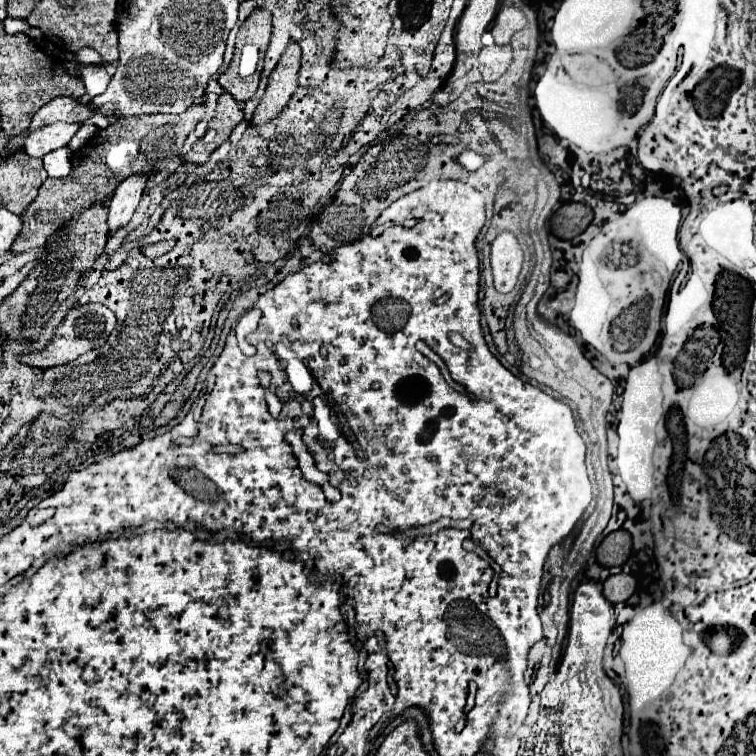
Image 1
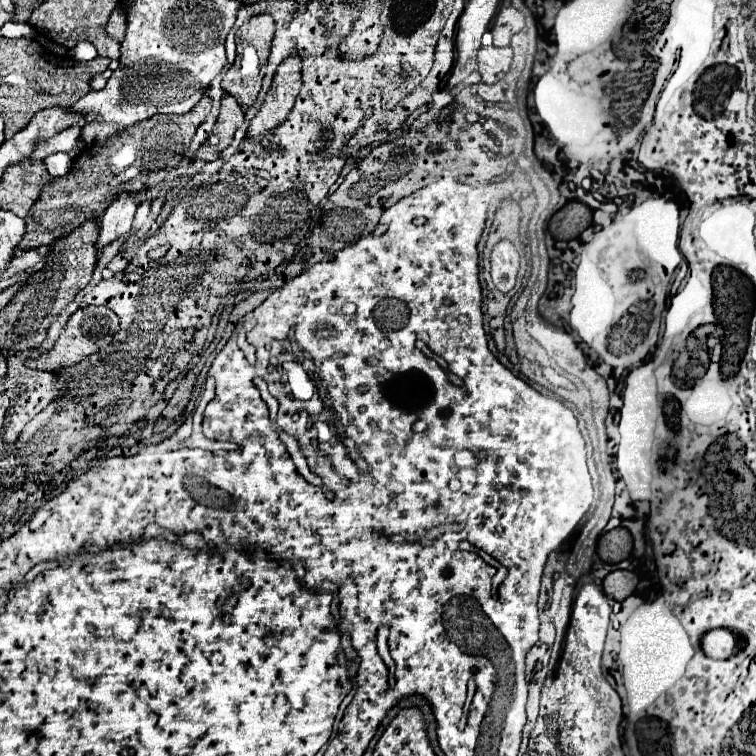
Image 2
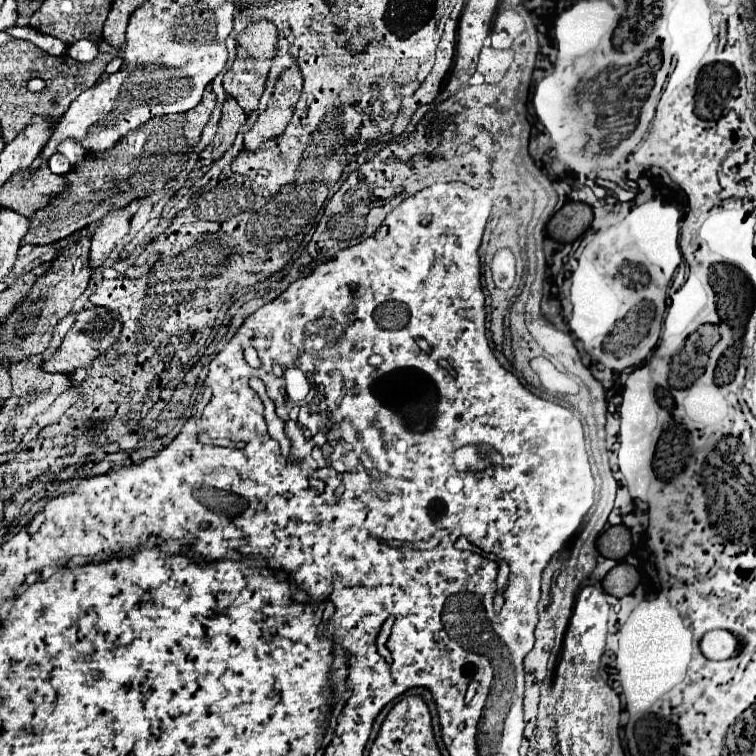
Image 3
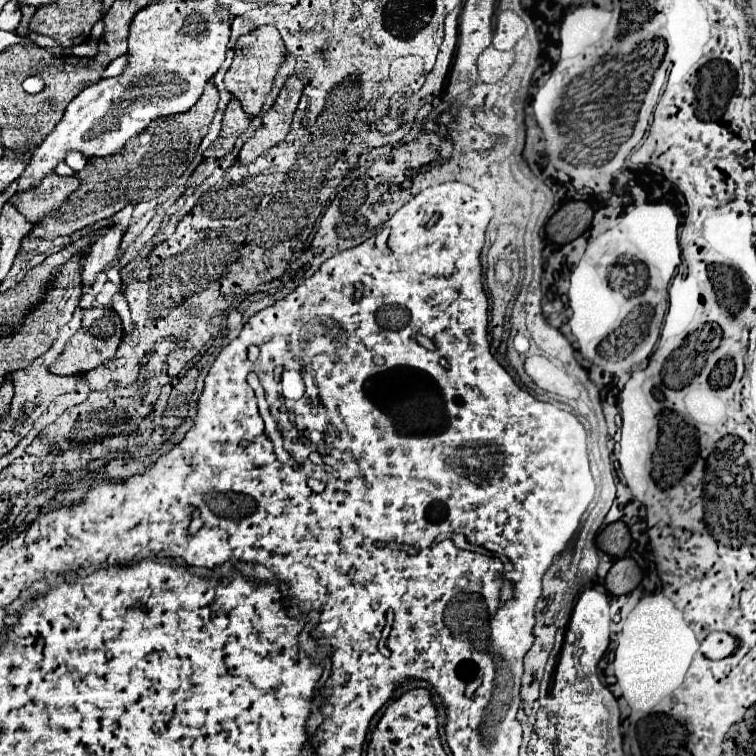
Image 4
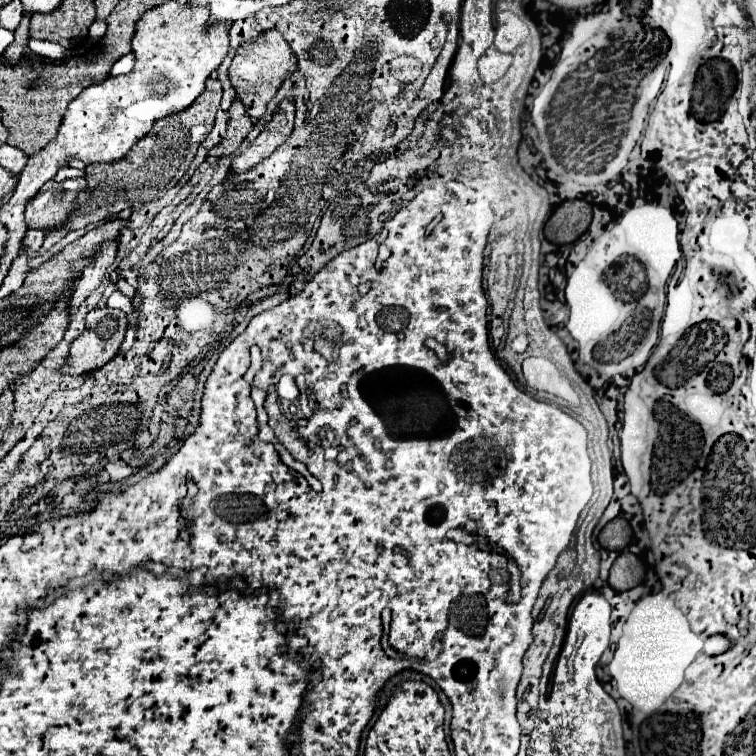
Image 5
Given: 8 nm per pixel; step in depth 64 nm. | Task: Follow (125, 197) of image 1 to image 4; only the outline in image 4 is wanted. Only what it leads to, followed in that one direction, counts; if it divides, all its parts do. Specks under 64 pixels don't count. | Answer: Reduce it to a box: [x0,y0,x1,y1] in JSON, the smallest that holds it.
[82,224,122,292]

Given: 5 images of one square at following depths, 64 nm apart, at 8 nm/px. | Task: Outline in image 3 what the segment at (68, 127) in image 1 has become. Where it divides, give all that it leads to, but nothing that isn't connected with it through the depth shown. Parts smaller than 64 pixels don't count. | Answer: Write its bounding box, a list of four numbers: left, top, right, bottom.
[58,140,86,168]

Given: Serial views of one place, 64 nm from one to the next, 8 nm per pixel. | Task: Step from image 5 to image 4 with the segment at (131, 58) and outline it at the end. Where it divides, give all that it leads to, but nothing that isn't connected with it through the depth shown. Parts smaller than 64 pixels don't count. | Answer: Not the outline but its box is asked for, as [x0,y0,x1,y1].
[102,55,127,79]

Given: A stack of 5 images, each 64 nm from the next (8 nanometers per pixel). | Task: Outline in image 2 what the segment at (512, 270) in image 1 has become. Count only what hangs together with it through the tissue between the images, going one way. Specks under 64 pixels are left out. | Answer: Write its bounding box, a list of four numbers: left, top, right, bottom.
[492,240,520,292]

